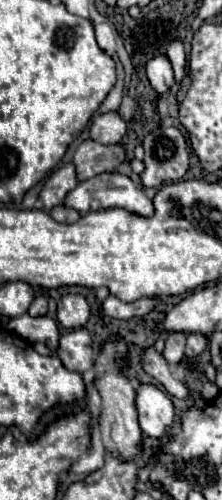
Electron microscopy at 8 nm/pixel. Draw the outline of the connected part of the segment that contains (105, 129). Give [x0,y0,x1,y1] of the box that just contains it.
[90,112,126,144]

